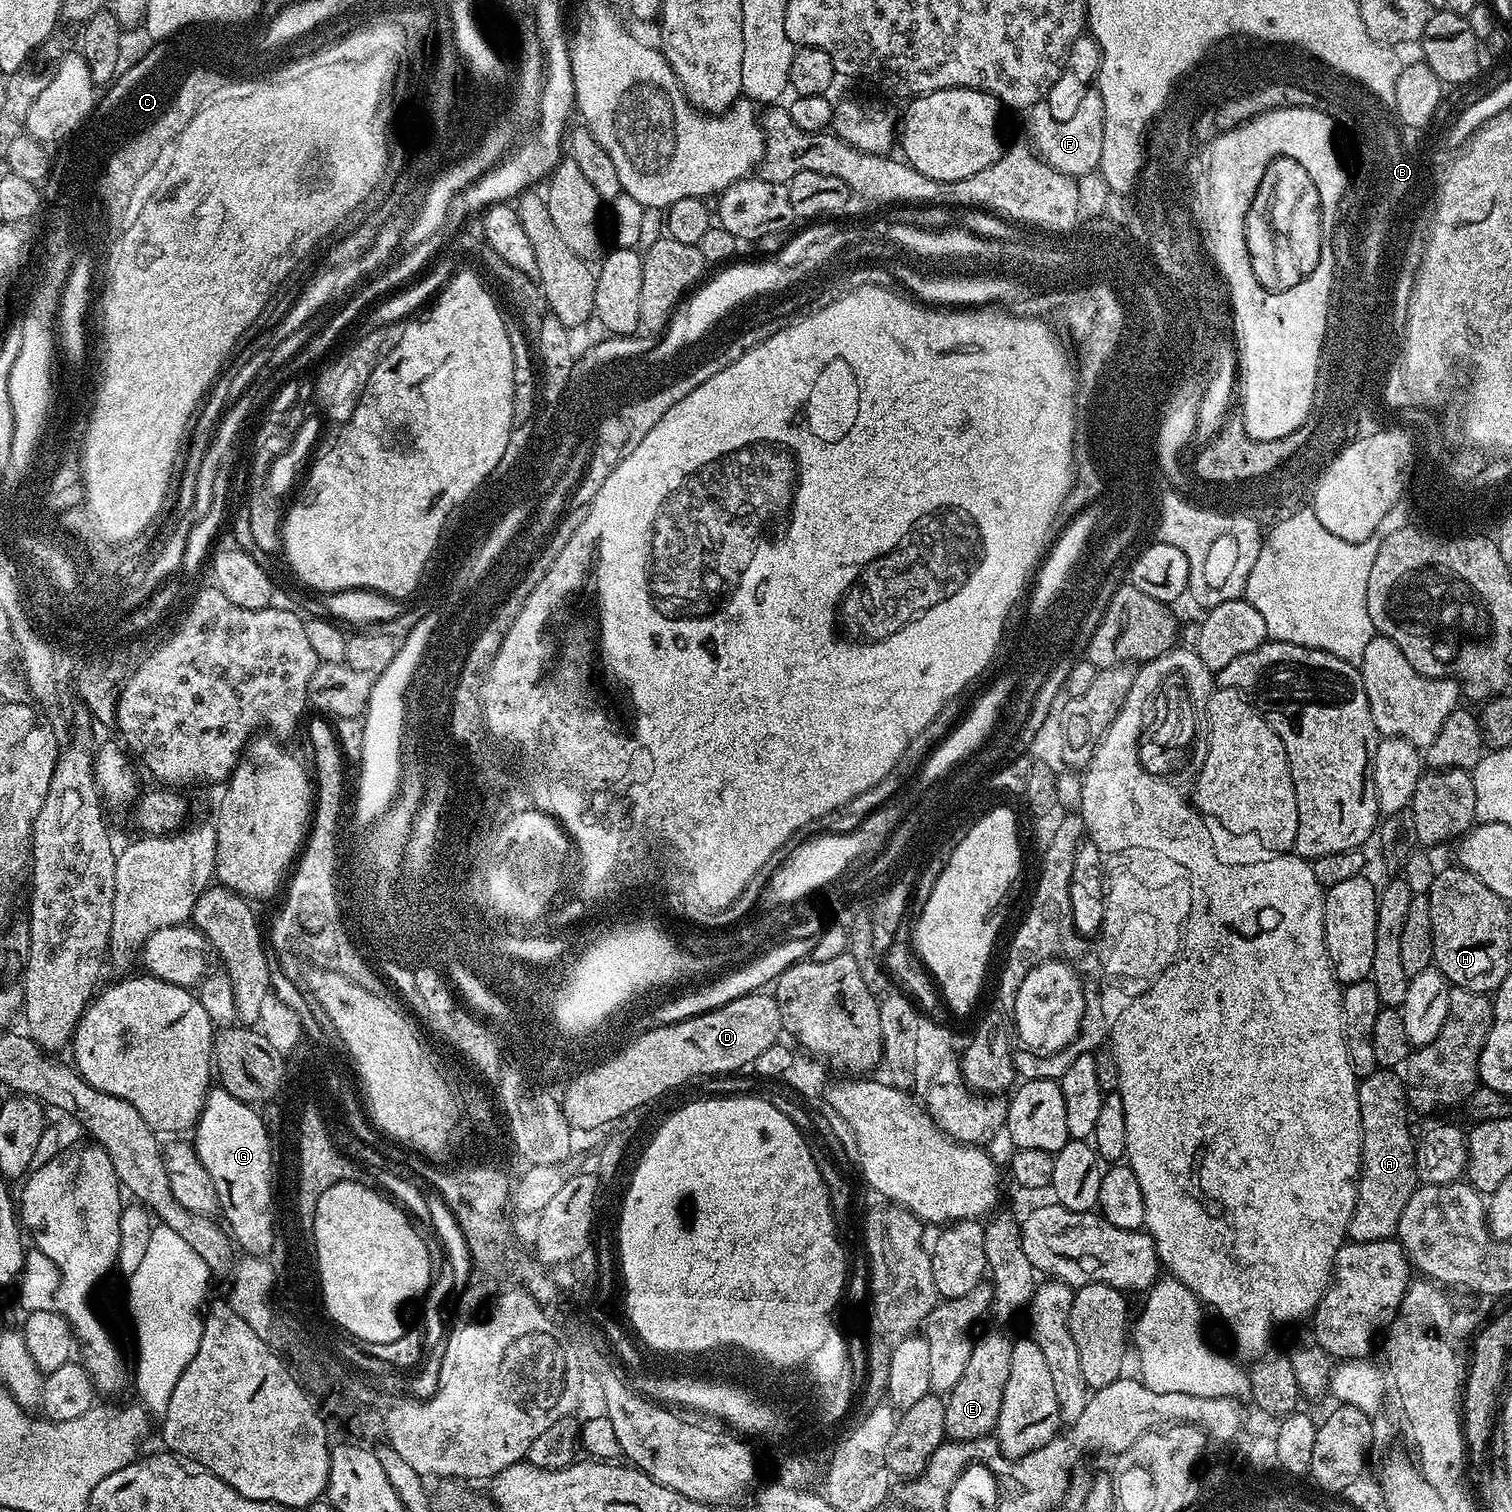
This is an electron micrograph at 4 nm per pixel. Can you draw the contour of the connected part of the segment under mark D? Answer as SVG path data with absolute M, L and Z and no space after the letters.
M764 990L734 998L734 1002L726 1002L726 1006L686 1018L677 1024L657 1024L649 1029L637 1040L630 1041L621 1052L613 1051L607 1058L601 1059L596 1072L588 1072L588 1080L584 1080L584 1092L576 1092L576 1096L568 1100L568 1116L572 1116L576 1124L584 1124L584 1128L588 1128L588 1124L596 1124L596 1120L608 1120L624 1112L624 1109L651 1105L655 1091L691 1085L699 1076L720 1076L723 1072L736 1072L744 1067L747 1069L754 1064L758 1054L765 1053L782 1036L775 998Z

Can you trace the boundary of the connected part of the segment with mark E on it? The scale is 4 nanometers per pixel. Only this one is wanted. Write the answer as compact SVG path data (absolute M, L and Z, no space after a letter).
M988 1332L975 1337L970 1350L970 1362L958 1386L947 1393L945 1406L945 1437L949 1441L978 1439L993 1431L998 1422L998 1410L1002 1410L1002 1394L1006 1390L1006 1378L1010 1378L1010 1354L1013 1341L1000 1332Z

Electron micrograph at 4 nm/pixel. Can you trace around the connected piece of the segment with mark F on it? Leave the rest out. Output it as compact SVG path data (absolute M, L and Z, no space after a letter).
M1092 86L1082 96L1076 113L1066 122L1054 121L1047 116L1042 116L1042 119L1030 117L1028 132L1032 135L1030 144L1033 151L1056 172L1066 173L1073 177L1093 173L1098 168L1100 154L1102 154L1103 122L1097 112L1098 105L1099 89Z

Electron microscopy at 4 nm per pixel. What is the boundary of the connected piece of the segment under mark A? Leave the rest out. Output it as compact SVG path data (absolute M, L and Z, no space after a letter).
M1377 1070L1363 1077L1358 1084L1360 1107L1360 1178L1356 1182L1356 1204L1348 1223L1347 1239L1365 1244L1391 1240L1410 1194L1418 1187L1416 1146L1408 1129L1410 1109L1404 1081L1395 1071Z

